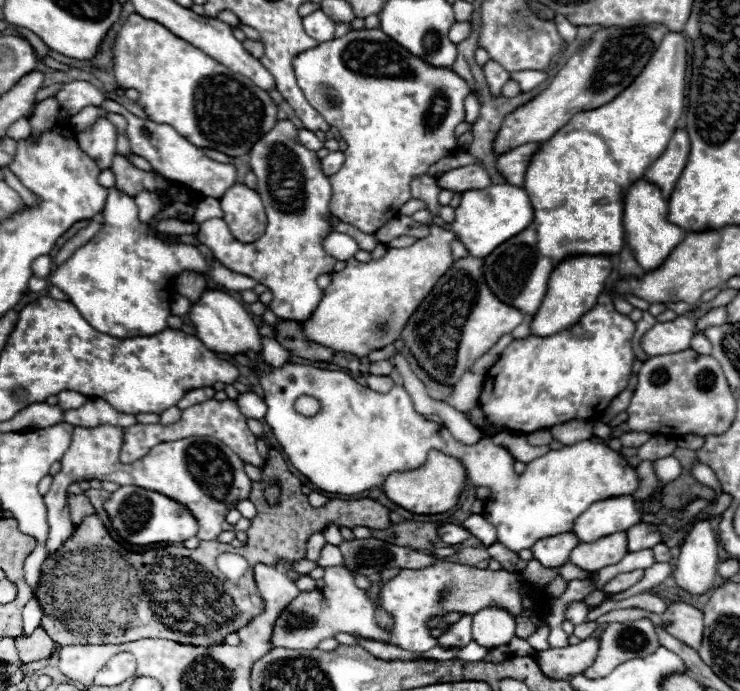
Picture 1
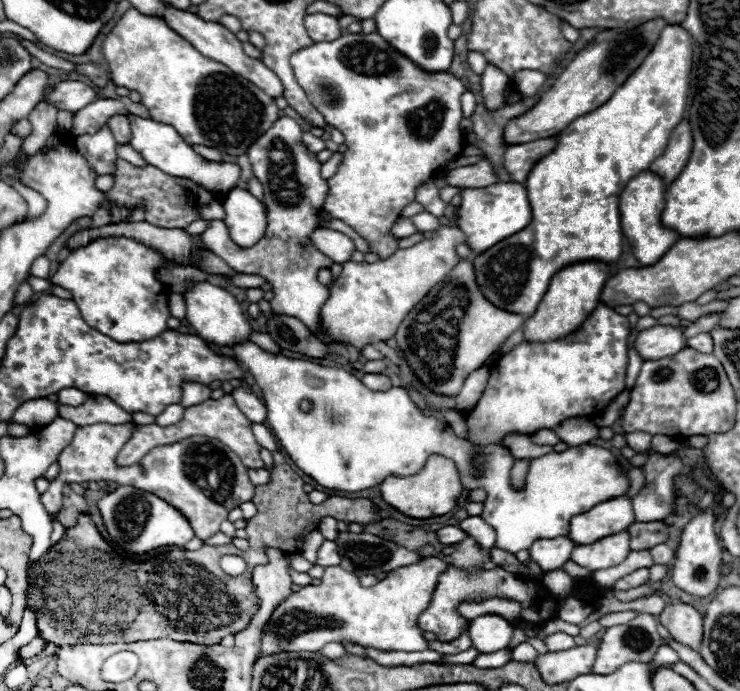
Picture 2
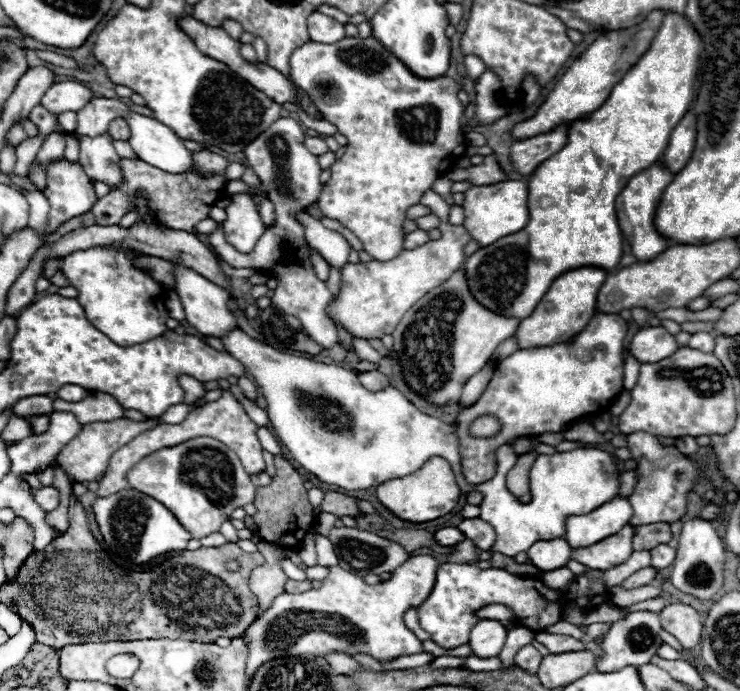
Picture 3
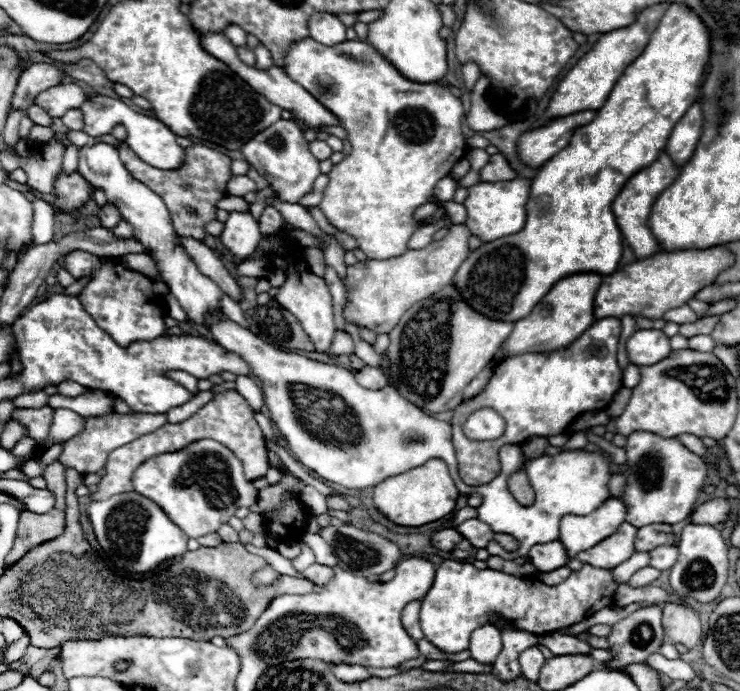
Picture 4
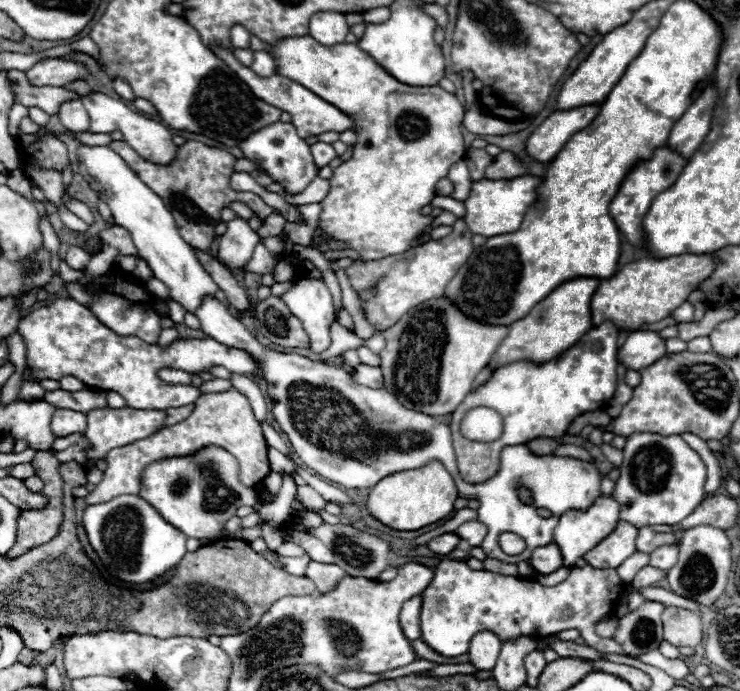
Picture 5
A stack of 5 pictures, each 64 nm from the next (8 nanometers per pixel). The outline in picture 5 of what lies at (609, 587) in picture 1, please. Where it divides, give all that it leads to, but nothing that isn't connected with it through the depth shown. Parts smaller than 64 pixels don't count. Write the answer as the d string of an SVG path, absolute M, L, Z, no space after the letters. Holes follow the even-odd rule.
M646 566L646 568L642 568L642 570L634 576L632 584L638 586L638 588L644 588L644 586L652 586L652 584L656 584L656 582L662 580L664 576L666 576L664 570L656 570L654 566Z

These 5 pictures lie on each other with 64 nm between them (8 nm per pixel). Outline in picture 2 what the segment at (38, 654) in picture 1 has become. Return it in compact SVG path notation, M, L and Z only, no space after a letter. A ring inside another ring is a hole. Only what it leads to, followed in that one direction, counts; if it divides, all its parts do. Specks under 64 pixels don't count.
M36 636L28 646L24 646L24 650L20 654L22 654L22 658L32 658L32 656L40 654L44 650L44 646L46 646L46 642L40 636Z

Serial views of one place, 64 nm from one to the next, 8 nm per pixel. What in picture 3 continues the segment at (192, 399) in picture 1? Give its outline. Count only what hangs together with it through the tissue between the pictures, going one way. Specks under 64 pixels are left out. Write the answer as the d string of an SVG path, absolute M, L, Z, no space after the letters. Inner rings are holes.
M180 374L178 376L178 382L180 382L180 386L184 388L184 392L186 392L186 398L184 398L184 402L186 404L190 404L190 402L194 402L194 400L198 400L206 390L202 388L202 382L198 382L196 378L192 378L192 376L186 376L186 374Z

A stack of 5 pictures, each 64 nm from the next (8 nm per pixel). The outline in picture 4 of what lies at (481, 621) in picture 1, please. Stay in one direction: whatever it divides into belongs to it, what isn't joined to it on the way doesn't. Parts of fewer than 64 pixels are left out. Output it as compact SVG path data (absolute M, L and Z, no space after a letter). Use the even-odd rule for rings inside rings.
M482 626L472 632L470 654L480 664L492 664L502 650L502 632L494 626Z

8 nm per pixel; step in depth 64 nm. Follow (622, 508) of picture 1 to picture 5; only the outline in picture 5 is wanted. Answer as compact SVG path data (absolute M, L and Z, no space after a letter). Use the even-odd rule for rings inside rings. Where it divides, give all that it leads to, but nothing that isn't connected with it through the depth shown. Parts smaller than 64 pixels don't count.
M606 496L596 498L594 504L588 510L568 510L568 512L564 512L558 526L556 526L556 532L554 532L554 544L560 548L564 566L572 568L576 560L584 558L584 554L588 550L592 550L600 540L604 540L616 528L618 520L620 520L618 502L614 502L612 498L606 498Z

